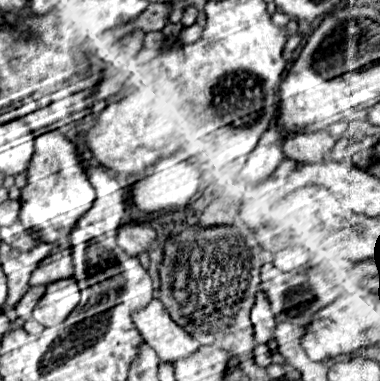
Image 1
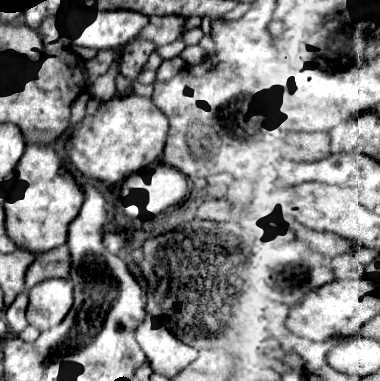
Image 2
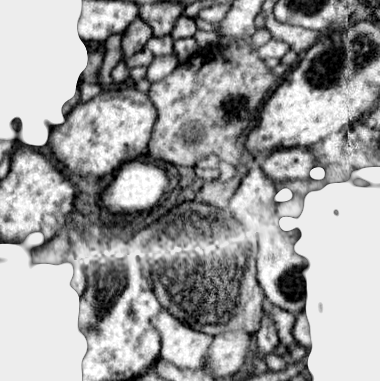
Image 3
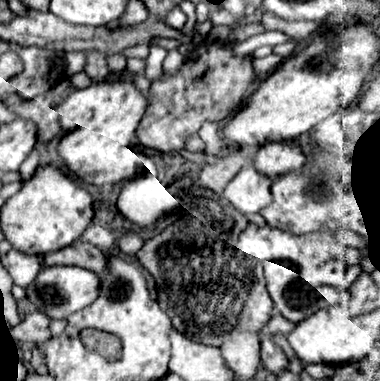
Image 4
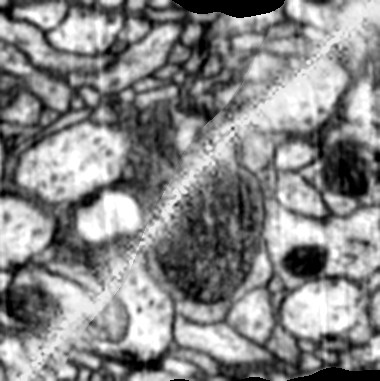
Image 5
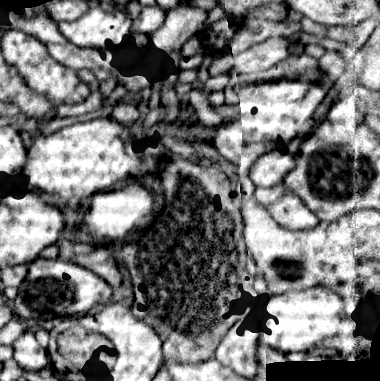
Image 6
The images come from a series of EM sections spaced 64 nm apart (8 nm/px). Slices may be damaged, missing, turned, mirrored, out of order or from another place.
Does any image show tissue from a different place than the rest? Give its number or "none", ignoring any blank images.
none

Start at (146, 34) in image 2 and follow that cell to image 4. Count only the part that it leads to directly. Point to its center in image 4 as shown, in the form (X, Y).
(159, 1)

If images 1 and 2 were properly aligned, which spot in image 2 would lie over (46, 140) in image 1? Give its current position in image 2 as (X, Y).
(38, 145)

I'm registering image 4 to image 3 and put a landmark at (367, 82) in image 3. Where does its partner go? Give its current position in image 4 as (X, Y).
(361, 71)

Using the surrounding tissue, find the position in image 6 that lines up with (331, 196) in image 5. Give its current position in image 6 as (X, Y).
(315, 203)

